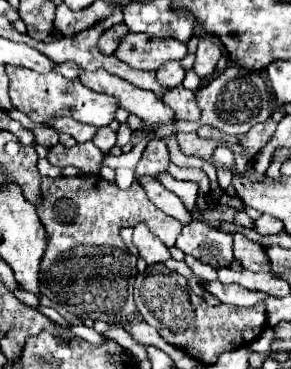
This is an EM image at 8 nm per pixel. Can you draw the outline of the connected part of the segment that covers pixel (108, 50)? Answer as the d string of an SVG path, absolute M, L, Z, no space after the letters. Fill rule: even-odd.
M122 22L122 24L114 24L112 28L108 28L108 30L100 36L100 40L98 40L98 50L100 50L102 54L112 54L112 50L116 50L116 42L120 42L120 38L122 38L126 32L128 32L128 28L124 26L124 22Z

